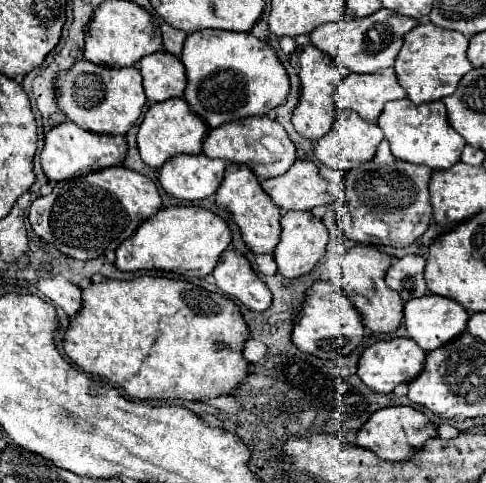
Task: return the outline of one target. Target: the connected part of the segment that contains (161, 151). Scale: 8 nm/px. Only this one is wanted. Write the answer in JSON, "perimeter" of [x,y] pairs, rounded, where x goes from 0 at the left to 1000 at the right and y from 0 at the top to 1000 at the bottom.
{"perimeter":[[[374,201],[342,205],[333,213],[313,213],[309,226],[300,230],[296,251],[288,255],[288,271],[284,271],[288,325],[313,350],[329,350],[337,342],[337,333],[358,321],[370,321],[370,317],[407,321],[407,317],[416,317],[416,296],[420,296],[424,271],[428,271],[428,259],[403,234],[395,234],[391,217]]]}

